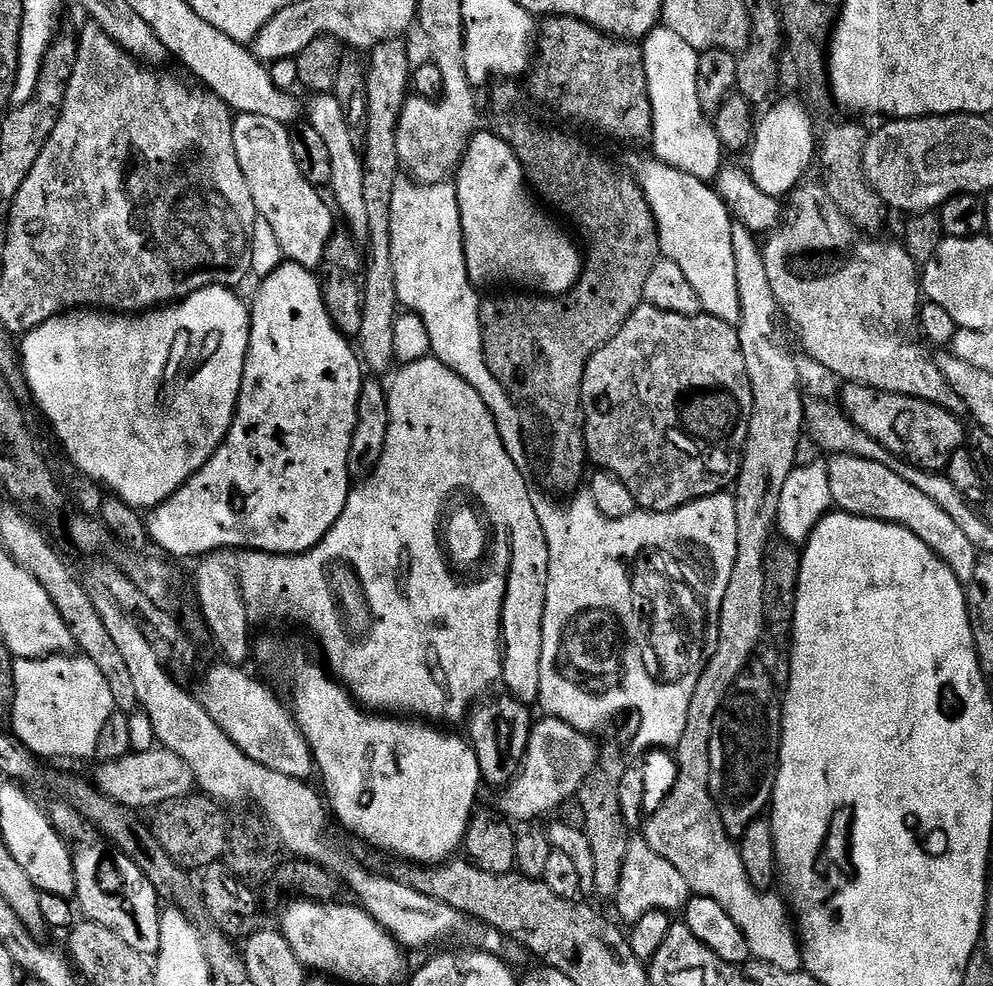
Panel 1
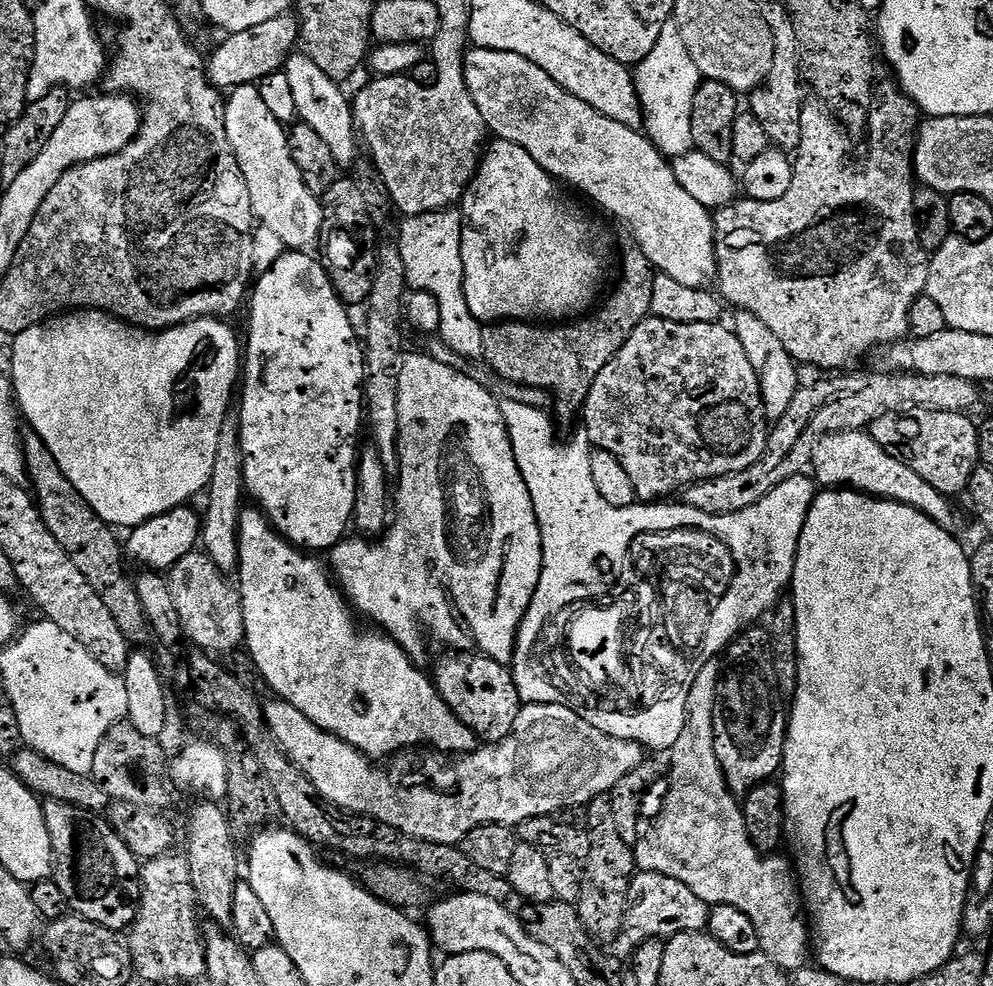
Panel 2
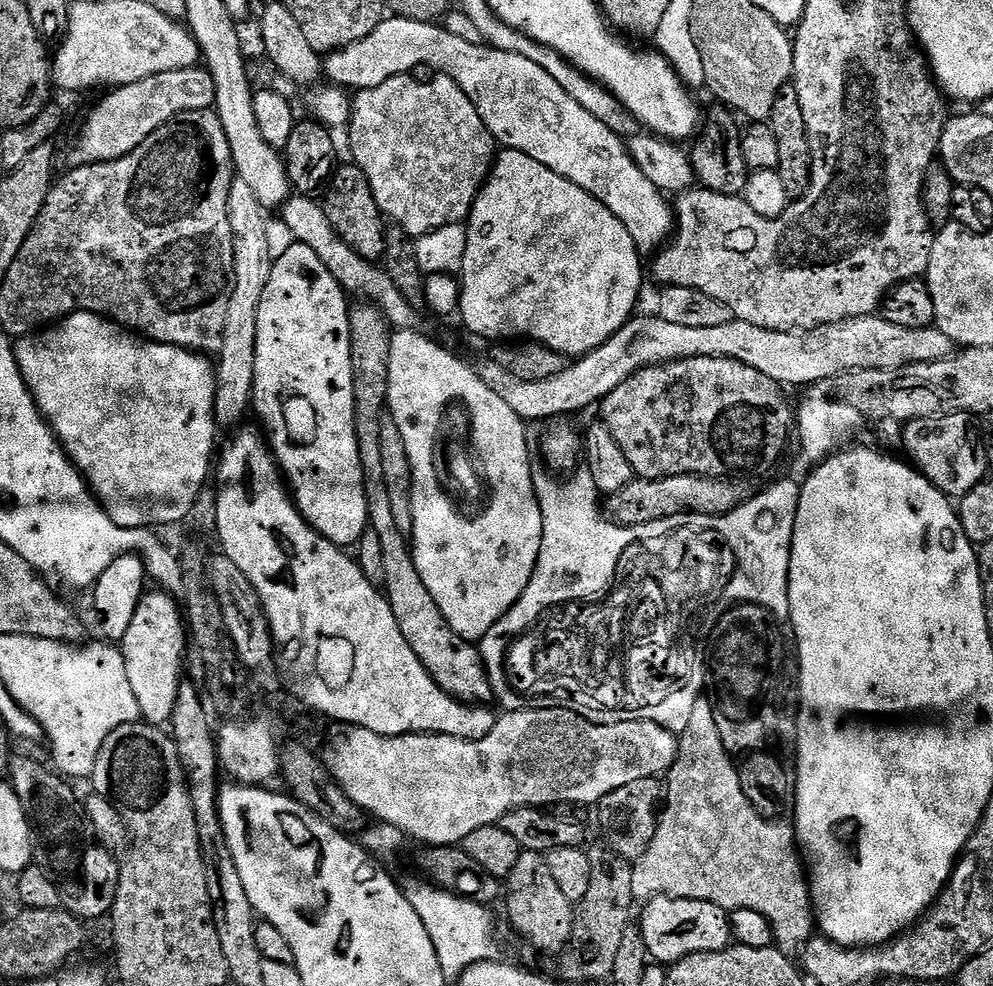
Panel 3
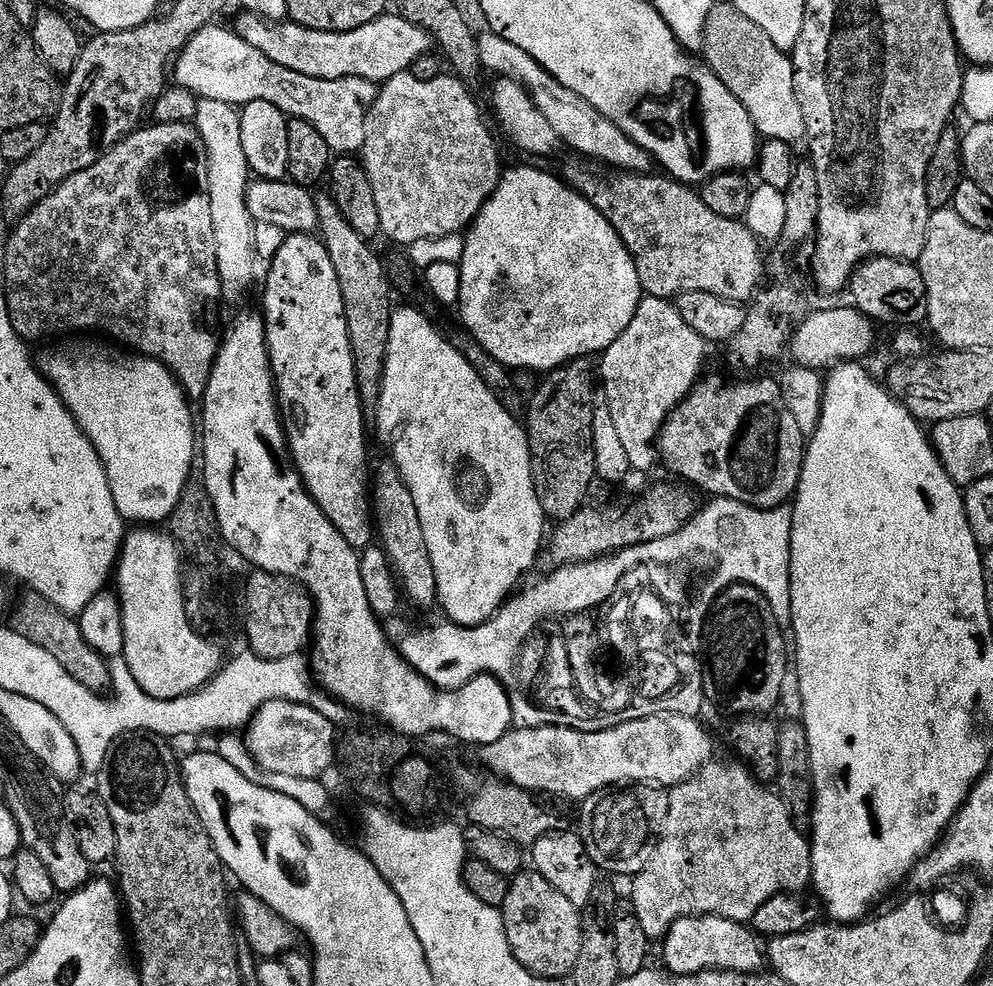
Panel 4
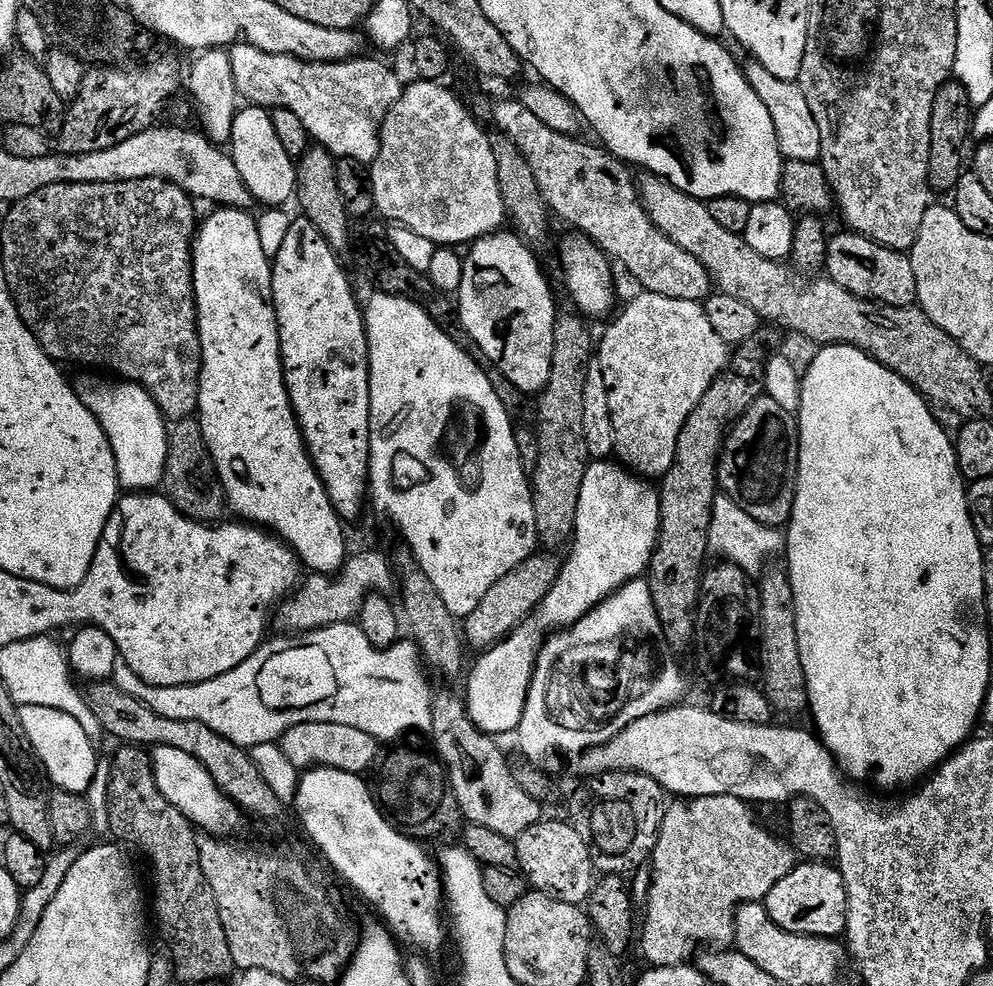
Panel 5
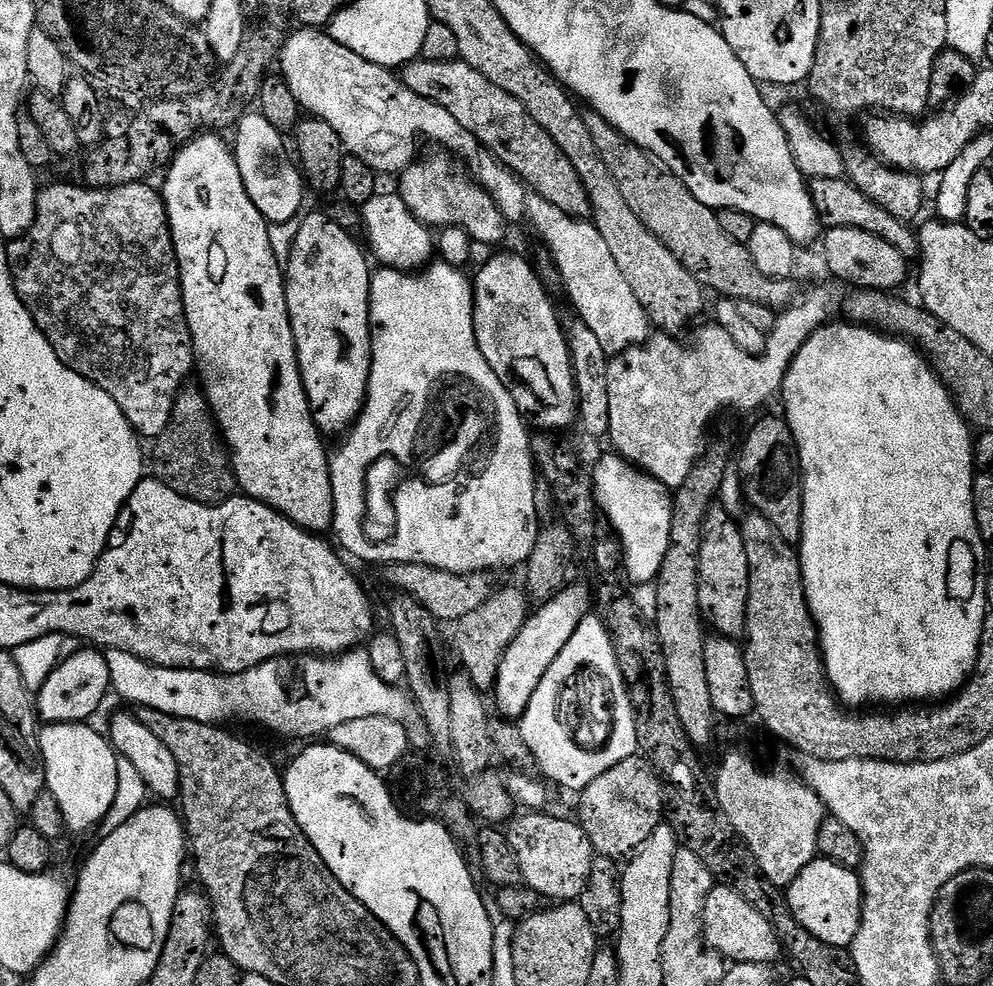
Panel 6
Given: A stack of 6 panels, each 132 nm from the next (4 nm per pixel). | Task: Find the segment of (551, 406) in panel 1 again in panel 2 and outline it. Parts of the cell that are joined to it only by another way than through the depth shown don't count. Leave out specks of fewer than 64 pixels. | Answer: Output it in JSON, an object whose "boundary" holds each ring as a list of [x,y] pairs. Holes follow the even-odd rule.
{"boundary":[[[629,246],[620,260],[620,281],[617,282],[616,289],[609,294],[608,301],[604,305],[601,303],[587,318],[560,322],[555,326],[537,326],[535,323],[523,320],[489,323],[482,334],[483,363],[503,380],[509,380],[511,384],[540,388],[543,392],[549,393],[554,401],[554,408],[556,404],[557,417],[572,416],[575,412],[577,415],[584,407],[584,399],[590,394],[590,386],[594,378],[602,374],[602,366],[606,366],[606,362],[610,362],[610,358],[614,358],[614,354],[622,350],[626,338],[630,338],[630,334],[634,334],[637,326],[648,319],[652,311],[650,297],[654,294],[654,278],[657,275],[646,254],[642,254],[640,248]]]}

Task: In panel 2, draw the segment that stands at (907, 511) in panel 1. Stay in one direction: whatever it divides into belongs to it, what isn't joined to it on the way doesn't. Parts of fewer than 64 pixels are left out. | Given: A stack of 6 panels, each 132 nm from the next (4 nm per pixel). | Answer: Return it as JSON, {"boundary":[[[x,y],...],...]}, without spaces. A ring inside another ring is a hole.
{"boundary":[[[867,431],[829,432],[817,440],[812,449],[810,472],[816,484],[825,489],[851,488],[869,496],[879,496],[882,500],[909,504],[911,508],[918,509],[934,522],[938,522],[938,526],[942,526],[947,532],[957,531],[953,501],[934,490],[934,486],[930,486],[926,478],[914,474],[914,470],[910,470],[906,462],[894,458],[894,454],[886,454],[886,450],[882,450],[882,446],[878,446],[878,442],[874,442]]]}

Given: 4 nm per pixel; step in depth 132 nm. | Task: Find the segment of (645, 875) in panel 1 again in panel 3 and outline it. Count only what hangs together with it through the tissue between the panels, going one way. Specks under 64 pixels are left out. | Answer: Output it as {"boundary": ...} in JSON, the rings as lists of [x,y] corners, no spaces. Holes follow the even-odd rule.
{"boundary":[[[654,896],[639,909],[638,927],[646,942],[649,957],[657,964],[671,966],[690,954],[726,950],[733,943],[732,921],[725,909],[714,902],[687,900],[673,896]]]}

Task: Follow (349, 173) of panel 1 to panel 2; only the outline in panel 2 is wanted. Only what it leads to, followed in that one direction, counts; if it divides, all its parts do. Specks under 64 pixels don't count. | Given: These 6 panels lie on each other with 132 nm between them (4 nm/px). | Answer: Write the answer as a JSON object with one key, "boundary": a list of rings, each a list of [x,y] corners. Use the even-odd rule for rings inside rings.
{"boundary":[[[290,55],[282,70],[290,81],[297,117],[303,124],[312,127],[326,142],[326,146],[330,146],[337,169],[351,169],[358,159],[358,131],[352,116],[353,101],[348,96],[344,97],[344,92],[340,89],[343,87],[337,81],[326,78],[326,74],[322,74],[322,70],[318,70],[318,66],[314,66],[308,56]]]}

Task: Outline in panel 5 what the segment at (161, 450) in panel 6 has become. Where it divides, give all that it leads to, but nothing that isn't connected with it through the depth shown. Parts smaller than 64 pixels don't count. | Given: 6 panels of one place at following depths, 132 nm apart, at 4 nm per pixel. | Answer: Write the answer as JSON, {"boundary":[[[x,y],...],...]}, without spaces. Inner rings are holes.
{"boundary":[[[199,419],[177,420],[171,425],[162,488],[172,505],[183,516],[189,516],[200,524],[213,526],[225,519],[224,512],[229,511],[228,499],[218,470],[214,466],[214,458],[206,446],[206,438],[202,434]]]}

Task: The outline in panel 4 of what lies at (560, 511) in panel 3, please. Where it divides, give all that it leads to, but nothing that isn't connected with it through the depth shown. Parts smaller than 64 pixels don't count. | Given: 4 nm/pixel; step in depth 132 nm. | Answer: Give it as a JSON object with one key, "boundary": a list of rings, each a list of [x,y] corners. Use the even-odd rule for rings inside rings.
{"boundary":[[[620,556],[597,558],[584,564],[569,564],[567,568],[549,571],[550,574],[545,580],[538,581],[521,596],[513,595],[486,623],[479,624],[476,628],[464,628],[460,624],[443,622],[444,624],[430,629],[429,632],[416,632],[413,636],[406,637],[398,644],[398,651],[417,674],[423,676],[432,687],[445,692],[458,690],[466,686],[466,682],[470,682],[472,677],[481,674],[495,676],[501,684],[520,684],[520,636],[524,636],[524,632],[532,628],[536,612],[540,612],[540,616],[548,616],[548,612],[568,612],[568,592],[572,592],[572,600],[576,600],[576,604],[592,604],[592,600],[600,600],[600,596],[604,596],[604,588],[608,588],[608,572],[612,572],[612,586],[618,590],[626,574],[622,559],[624,558]]]}

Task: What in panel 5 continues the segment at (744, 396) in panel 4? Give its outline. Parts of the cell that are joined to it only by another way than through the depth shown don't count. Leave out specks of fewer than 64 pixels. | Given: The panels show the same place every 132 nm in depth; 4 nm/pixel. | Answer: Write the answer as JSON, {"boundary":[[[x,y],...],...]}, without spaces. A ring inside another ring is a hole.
{"boundary":[[[763,395],[733,424],[720,454],[718,488],[750,518],[779,529],[792,518],[796,497],[796,475],[800,461],[800,430],[793,413],[782,410],[774,398]]]}

